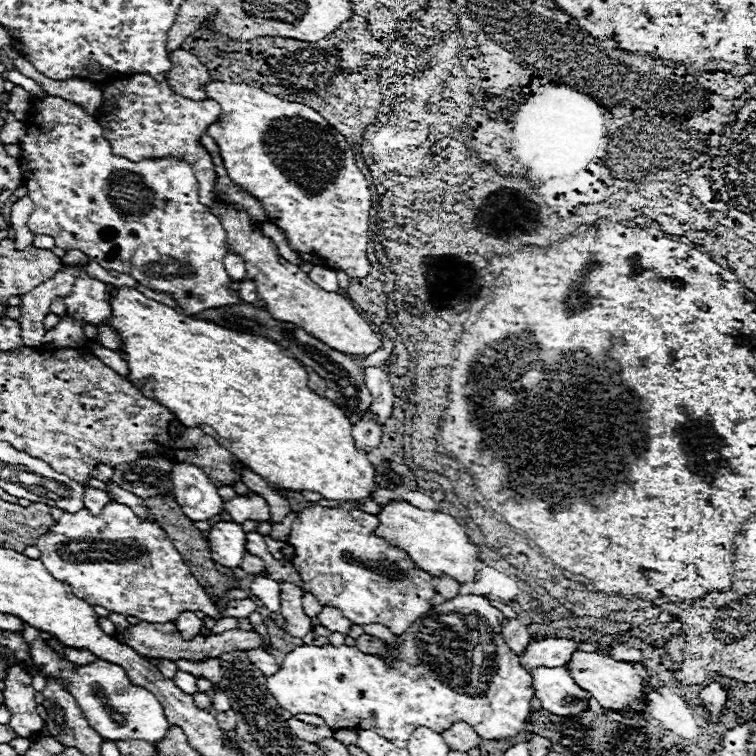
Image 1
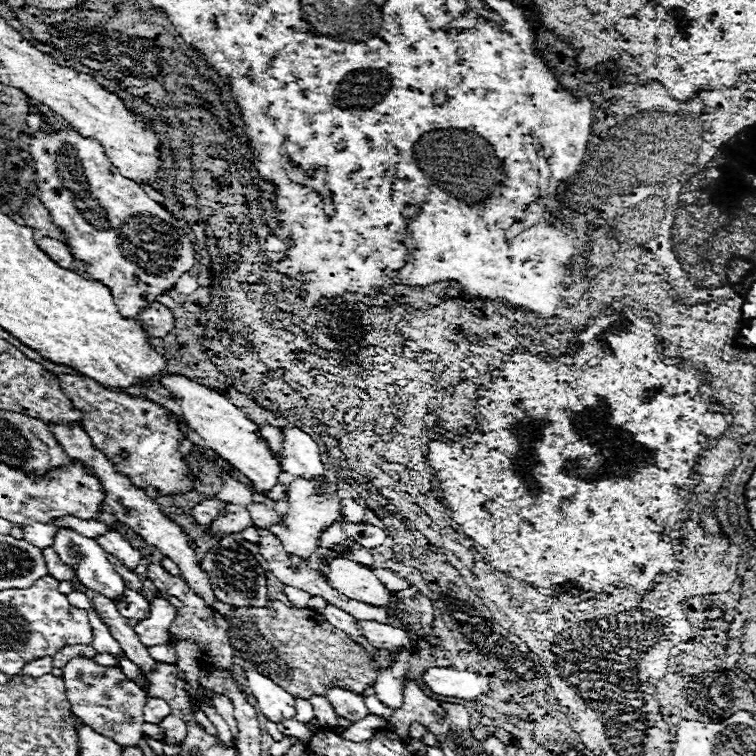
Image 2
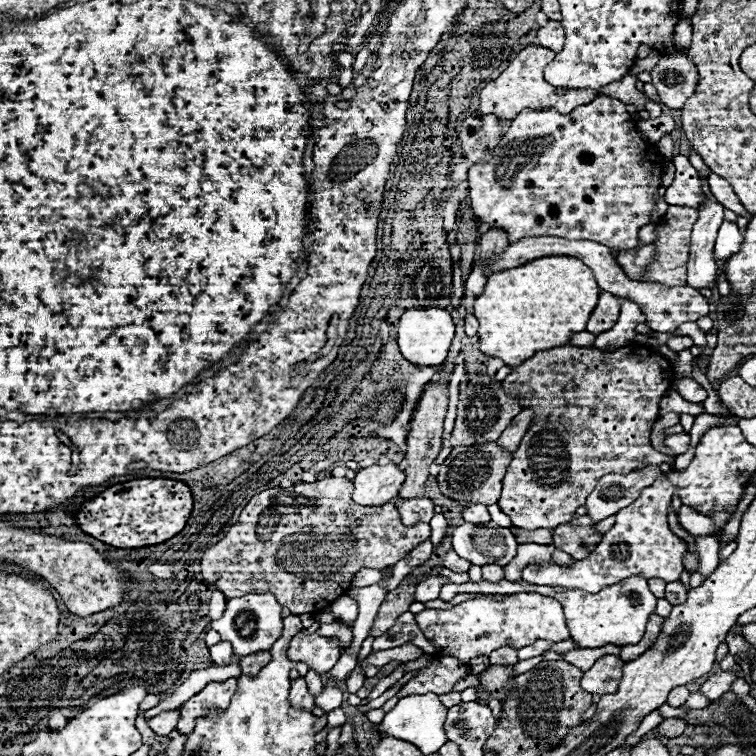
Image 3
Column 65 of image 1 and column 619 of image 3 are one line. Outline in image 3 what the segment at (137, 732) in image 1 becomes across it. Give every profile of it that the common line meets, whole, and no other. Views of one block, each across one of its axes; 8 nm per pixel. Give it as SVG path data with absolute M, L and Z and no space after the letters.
M606 654L596 660L596 664L584 672L582 688L590 694L612 694L618 690L624 662L614 654Z

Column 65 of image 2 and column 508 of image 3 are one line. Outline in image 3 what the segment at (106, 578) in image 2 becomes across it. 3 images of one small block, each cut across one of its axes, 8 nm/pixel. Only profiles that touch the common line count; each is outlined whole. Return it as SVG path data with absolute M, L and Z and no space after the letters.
M464 522L454 526L452 532L452 548L464 560L482 566L488 562L496 562L500 566L508 564L516 554L516 536L510 528L502 528L494 522L488 524L470 524Z

